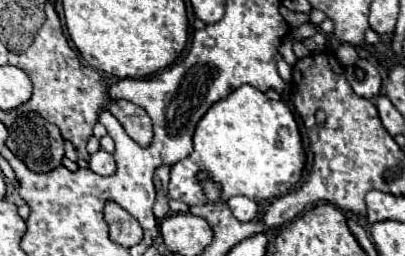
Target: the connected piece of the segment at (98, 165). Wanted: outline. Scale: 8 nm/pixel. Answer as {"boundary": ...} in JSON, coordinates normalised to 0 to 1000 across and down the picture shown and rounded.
{"boundary":[[[242,590],[222,613],[222,660],[242,684],[281,684],[286,676],[286,629],[272,598],[262,590]]]}

